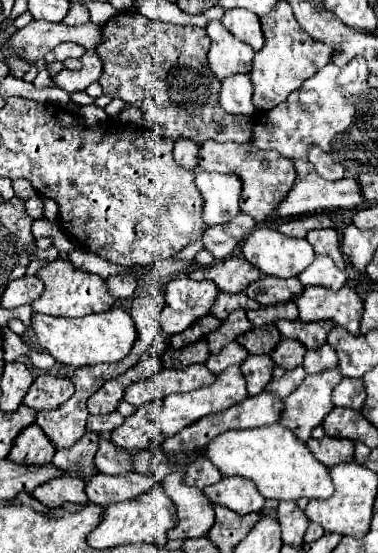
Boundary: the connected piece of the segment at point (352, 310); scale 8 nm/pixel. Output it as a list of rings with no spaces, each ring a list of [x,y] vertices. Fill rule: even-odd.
[[[348,286],[340,288],[338,292],[326,288],[306,288],[302,296],[294,298],[300,320],[302,322],[320,322],[330,320],[336,326],[346,328],[352,336],[360,334],[360,320],[362,320],[362,300],[360,296],[350,290]]]

